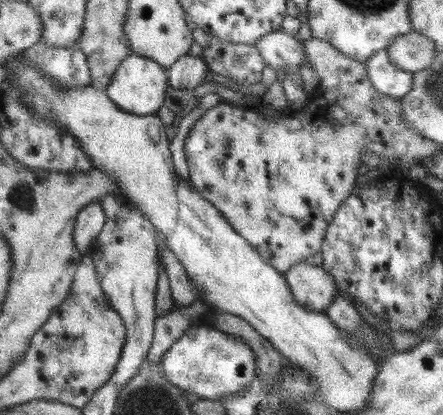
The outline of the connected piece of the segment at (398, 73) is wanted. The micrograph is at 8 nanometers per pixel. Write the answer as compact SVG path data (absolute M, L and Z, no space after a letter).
M386 49L378 50L366 62L371 85L386 96L401 99L410 92L413 72L394 66Z

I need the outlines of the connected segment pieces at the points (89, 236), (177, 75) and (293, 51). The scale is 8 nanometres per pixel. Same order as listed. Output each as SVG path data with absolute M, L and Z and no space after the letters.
M97 201L86 205L77 214L76 236L73 239L82 255L88 253L92 240L99 236L107 220L105 211Z
M188 52L165 67L167 84L174 90L187 90L192 95L192 90L203 84L207 70L203 58L192 56Z
M282 29L266 34L254 45L267 66L276 70L280 76L285 70L293 74L300 69L300 64L307 62L302 41L294 39L291 34L284 34Z

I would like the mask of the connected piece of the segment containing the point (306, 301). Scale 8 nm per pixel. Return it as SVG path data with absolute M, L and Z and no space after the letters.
M310 260L291 266L283 277L293 299L306 310L324 312L332 299L342 293L334 277Z

